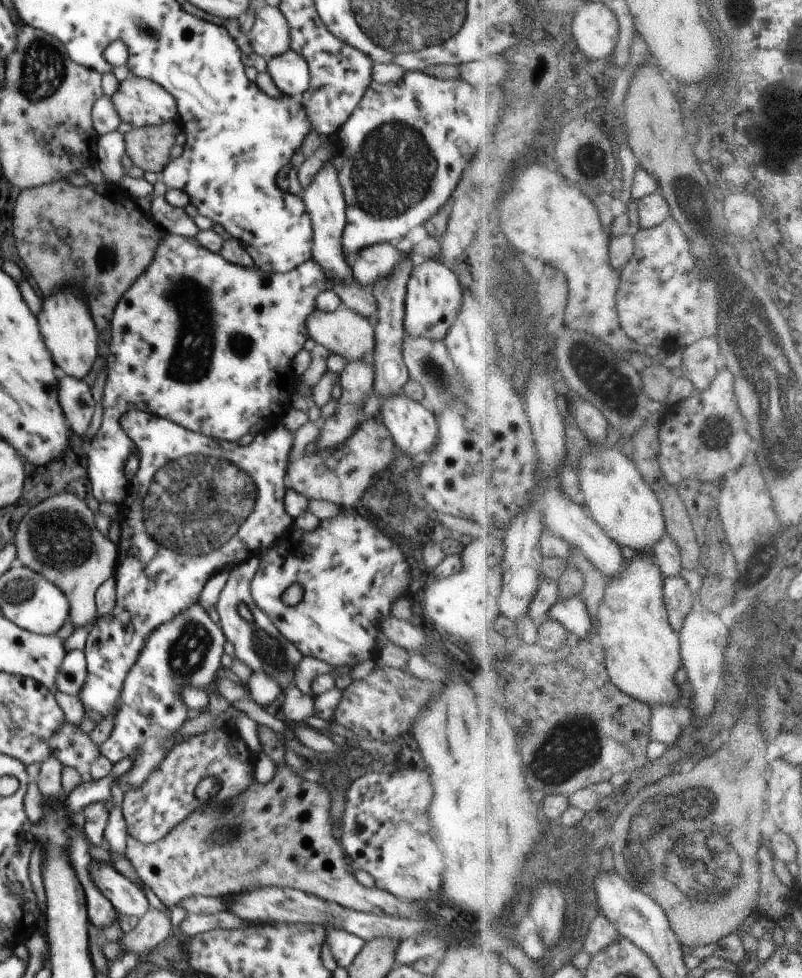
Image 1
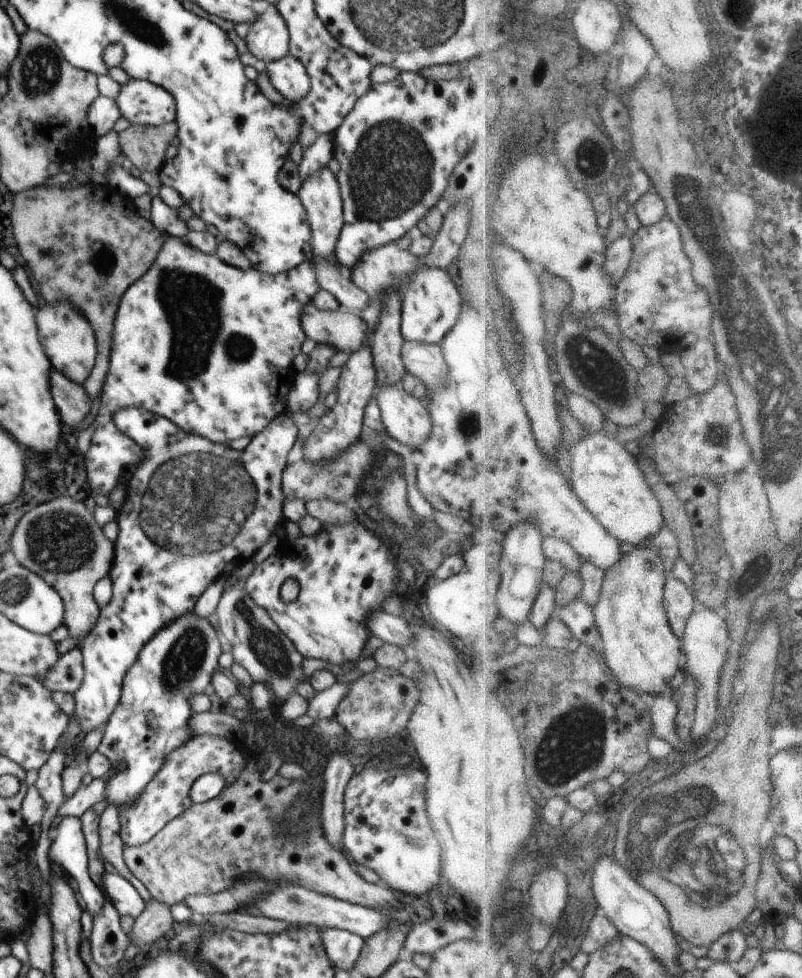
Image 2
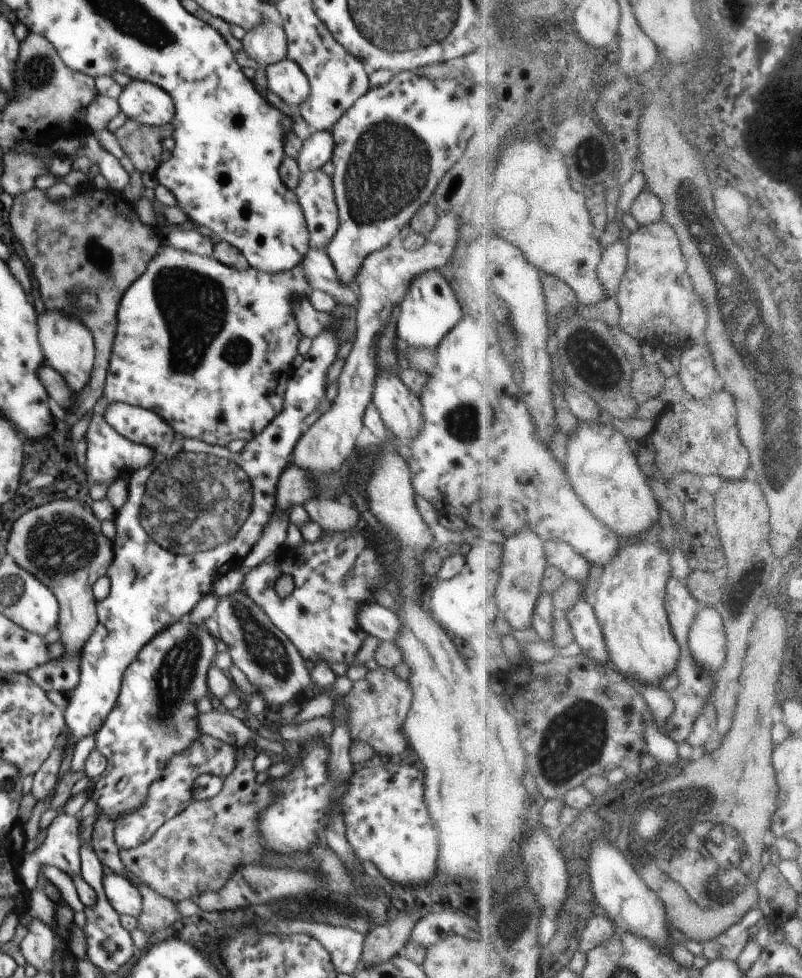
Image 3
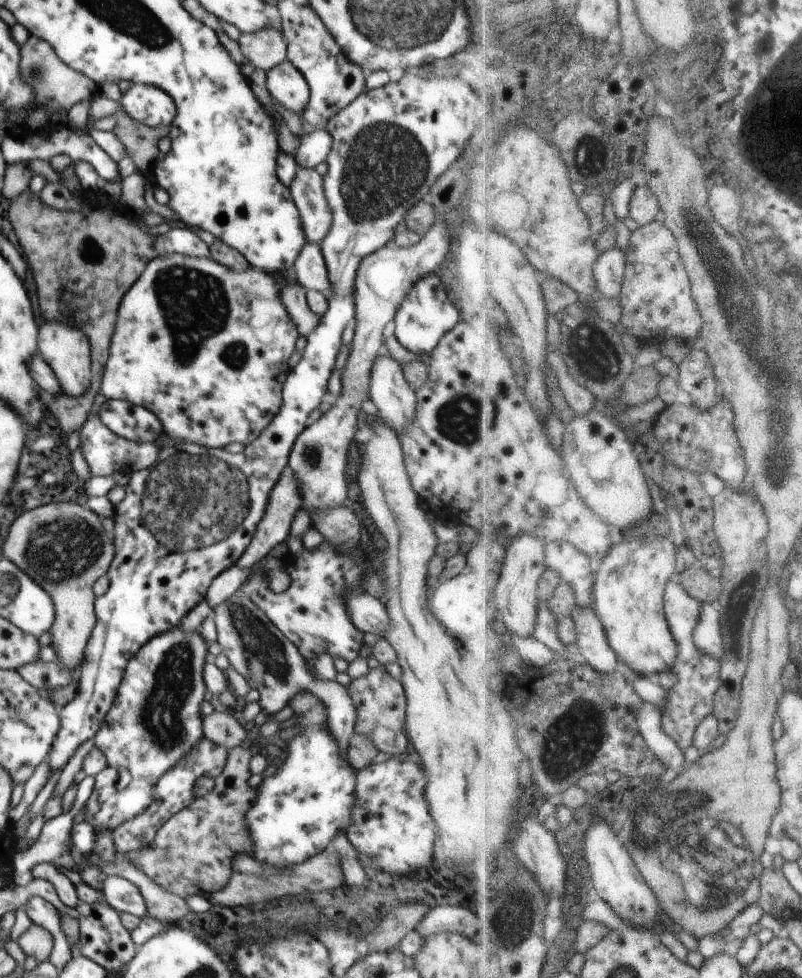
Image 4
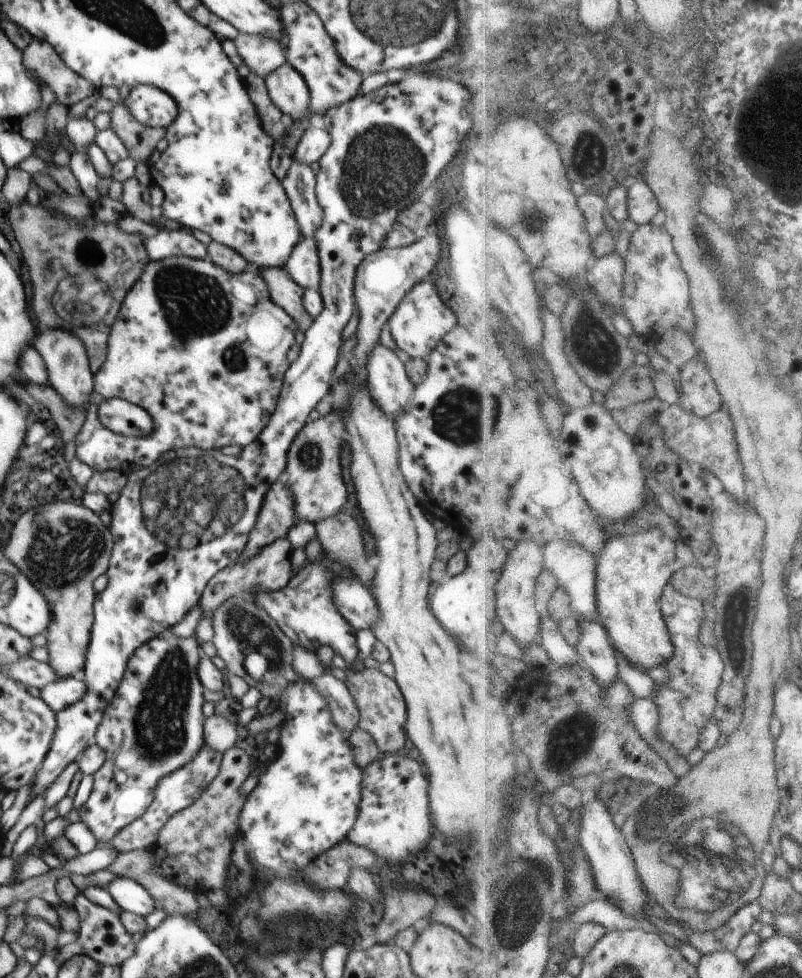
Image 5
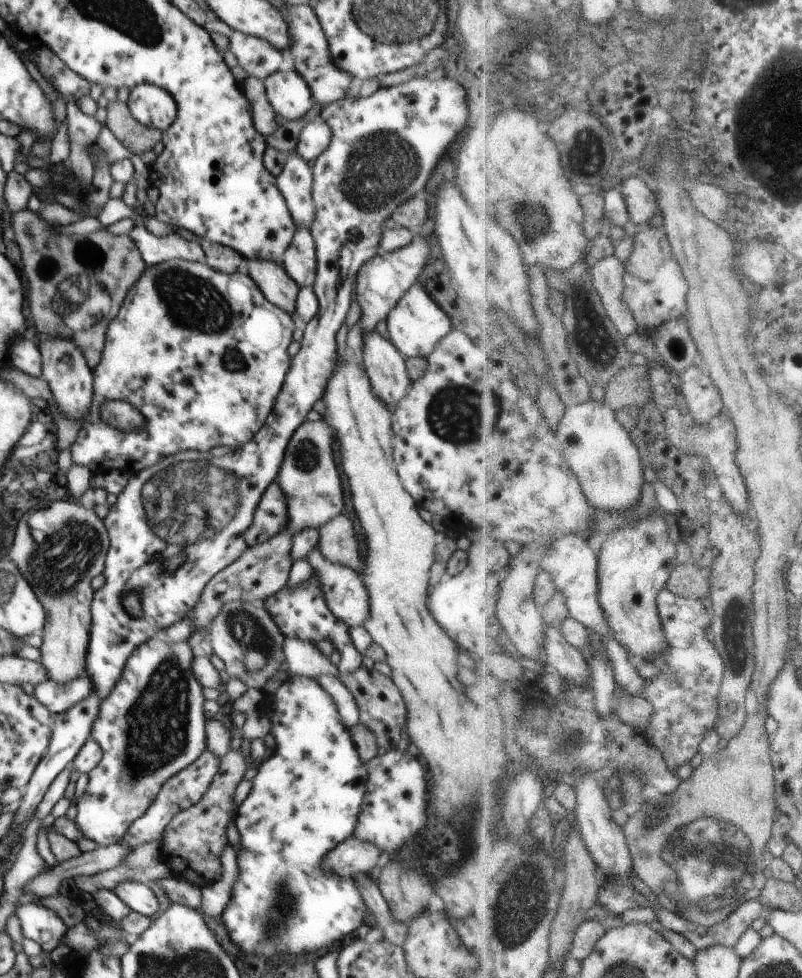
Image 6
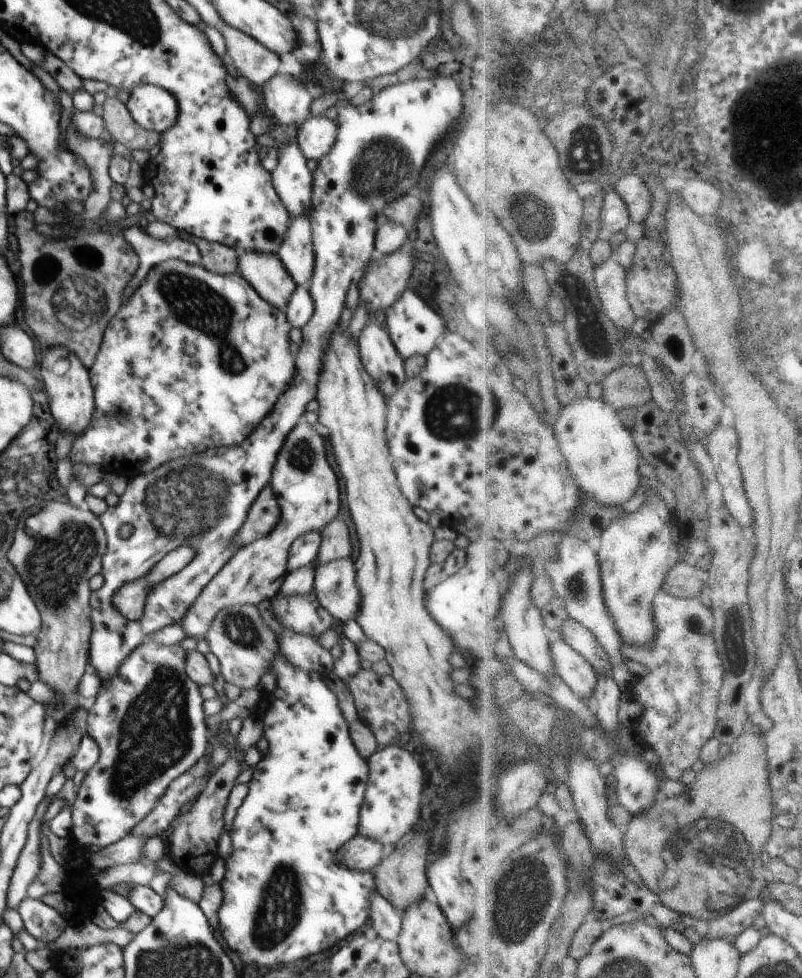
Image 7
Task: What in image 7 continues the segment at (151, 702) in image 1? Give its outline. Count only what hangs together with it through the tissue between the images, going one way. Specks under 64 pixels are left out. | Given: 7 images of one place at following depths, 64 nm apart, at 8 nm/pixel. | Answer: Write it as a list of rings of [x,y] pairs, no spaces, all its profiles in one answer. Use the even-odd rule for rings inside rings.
[[[148,636],[144,639],[144,642],[137,646],[122,664],[116,672],[116,676],[112,676],[112,680],[105,684],[104,687],[95,696],[95,702],[92,704],[92,708],[88,709],[87,716],[87,728],[86,732],[98,743],[100,756],[98,762],[90,768],[86,773],[86,778],[82,782],[82,786],[79,786],[76,796],[76,801],[73,804],[72,815],[72,838],[71,840],[77,844],[78,847],[84,851],[89,849],[95,849],[105,847],[120,839],[123,839],[128,835],[134,826],[140,822],[146,816],[156,804],[158,800],[162,798],[166,788],[170,786],[170,783],[175,778],[178,778],[184,772],[190,770],[202,756],[205,756],[210,748],[209,738],[210,732],[206,726],[206,713],[204,710],[202,696],[200,694],[200,688],[196,682],[192,682],[186,674],[186,651],[182,648],[181,644],[176,645],[164,645],[158,644],[152,640],[152,636]]]

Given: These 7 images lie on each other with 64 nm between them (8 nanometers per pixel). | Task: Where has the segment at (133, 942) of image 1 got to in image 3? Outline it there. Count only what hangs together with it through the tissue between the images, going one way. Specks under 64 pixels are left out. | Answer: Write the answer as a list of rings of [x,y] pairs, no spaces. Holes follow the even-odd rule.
[[[128,871],[128,878],[140,886],[139,891],[143,898],[143,909],[137,917],[138,930],[151,936],[172,924],[179,925],[182,914],[178,912],[175,902],[164,896],[158,896],[156,892],[152,892],[152,888],[146,888],[146,884],[142,884],[142,880],[138,880],[134,874],[130,874],[130,871]]]

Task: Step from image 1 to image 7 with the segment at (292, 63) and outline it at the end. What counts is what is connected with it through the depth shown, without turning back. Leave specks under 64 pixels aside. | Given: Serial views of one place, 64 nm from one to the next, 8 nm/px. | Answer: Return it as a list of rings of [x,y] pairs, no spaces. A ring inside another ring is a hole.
[[[290,74],[274,75],[261,86],[261,92],[275,125],[299,127],[308,118],[314,99],[302,78]]]

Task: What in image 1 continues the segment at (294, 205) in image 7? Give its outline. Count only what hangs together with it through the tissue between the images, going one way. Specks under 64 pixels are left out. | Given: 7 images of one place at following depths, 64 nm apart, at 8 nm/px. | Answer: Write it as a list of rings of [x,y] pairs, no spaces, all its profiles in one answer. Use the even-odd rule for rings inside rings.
[[[330,160],[318,170],[316,176],[313,176],[312,184],[304,189],[302,199],[310,215],[313,228],[313,261],[322,267],[330,283],[354,283],[351,261],[347,259],[344,250],[342,250],[342,233],[347,223],[346,202],[336,169]]]

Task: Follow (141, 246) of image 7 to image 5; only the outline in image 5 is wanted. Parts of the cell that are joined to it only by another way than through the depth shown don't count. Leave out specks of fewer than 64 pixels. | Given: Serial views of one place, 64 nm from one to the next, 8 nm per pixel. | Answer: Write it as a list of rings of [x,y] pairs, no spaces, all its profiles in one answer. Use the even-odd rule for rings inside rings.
[[[164,228],[156,236],[144,238],[144,248],[152,260],[164,260],[172,256],[186,256],[192,259],[208,259],[206,246],[190,232]]]

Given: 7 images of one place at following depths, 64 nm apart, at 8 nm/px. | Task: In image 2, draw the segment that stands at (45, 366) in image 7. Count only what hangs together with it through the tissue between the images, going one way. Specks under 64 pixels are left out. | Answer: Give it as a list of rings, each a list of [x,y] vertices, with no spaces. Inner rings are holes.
[[[68,300],[66,302],[54,302],[54,304],[50,302],[42,308],[38,308],[35,319],[37,320],[40,342],[44,346],[46,356],[48,356],[52,367],[70,380],[74,380],[76,384],[83,385],[92,372],[92,368],[94,368],[96,354],[98,353],[94,330],[92,330],[90,322]]]

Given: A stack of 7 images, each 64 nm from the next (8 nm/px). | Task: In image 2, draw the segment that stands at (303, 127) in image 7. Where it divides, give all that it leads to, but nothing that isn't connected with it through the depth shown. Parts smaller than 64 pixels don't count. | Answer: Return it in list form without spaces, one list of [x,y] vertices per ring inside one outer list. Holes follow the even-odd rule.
[[[319,134],[310,148],[303,150],[302,162],[299,164],[299,175],[303,181],[307,181],[312,173],[326,167],[333,158],[335,143],[329,134]]]

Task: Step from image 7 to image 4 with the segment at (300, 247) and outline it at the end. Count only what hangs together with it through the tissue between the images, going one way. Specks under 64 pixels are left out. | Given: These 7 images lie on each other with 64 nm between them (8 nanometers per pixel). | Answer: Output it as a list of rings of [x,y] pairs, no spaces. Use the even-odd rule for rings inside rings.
[[[306,243],[300,250],[296,262],[290,271],[296,284],[303,289],[323,292],[327,297],[332,296],[332,286],[328,280],[328,268],[322,250],[317,244]]]

